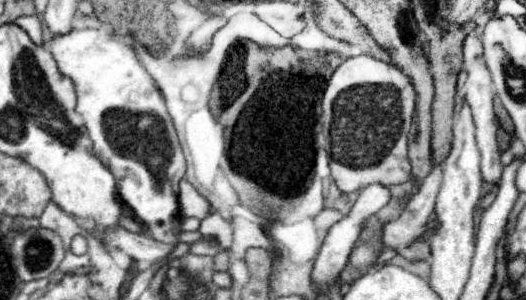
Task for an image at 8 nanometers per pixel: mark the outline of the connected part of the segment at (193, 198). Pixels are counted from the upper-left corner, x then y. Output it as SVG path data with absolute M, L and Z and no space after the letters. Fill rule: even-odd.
M183 180L179 186L179 204L181 204L181 216L195 216L203 220L211 214L209 202L187 182Z

